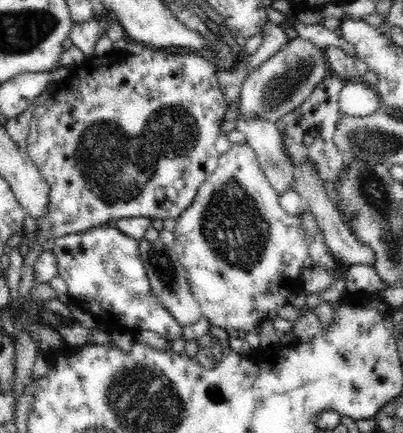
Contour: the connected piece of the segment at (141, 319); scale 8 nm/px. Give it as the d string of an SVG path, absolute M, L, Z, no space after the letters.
M112 222L87 230L85 234L47 238L42 247L43 251L55 255L58 274L67 284L69 299L80 309L105 312L118 317L123 329L151 330L169 342L182 335L182 326L155 297L141 259L140 242L122 234Z

